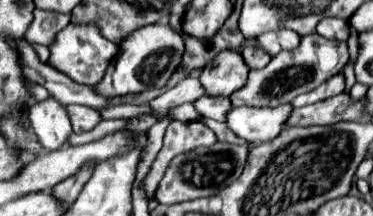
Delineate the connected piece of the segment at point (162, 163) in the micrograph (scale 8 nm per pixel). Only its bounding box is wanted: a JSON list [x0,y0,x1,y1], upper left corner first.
[144,121,218,197]

